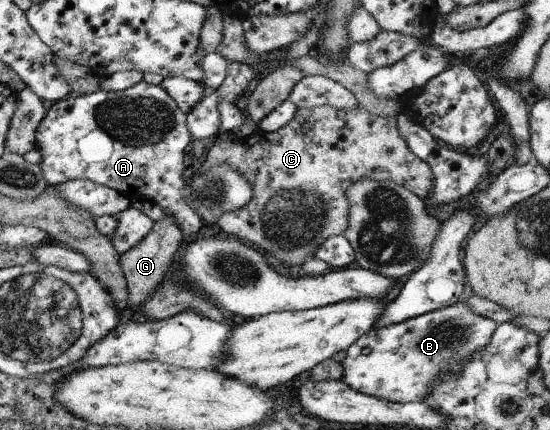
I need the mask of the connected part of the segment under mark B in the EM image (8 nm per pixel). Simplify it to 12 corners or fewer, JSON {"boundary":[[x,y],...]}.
{"boundary":[[459,301],[374,328],[342,382],[386,402],[425,402],[497,322]]}

